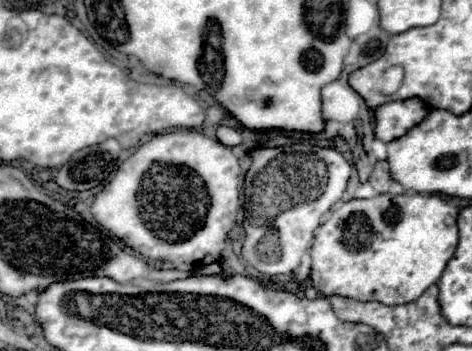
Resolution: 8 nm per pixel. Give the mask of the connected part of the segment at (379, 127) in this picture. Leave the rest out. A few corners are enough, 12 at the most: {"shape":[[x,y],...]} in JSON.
{"shape":[[423,98],[383,104],[375,110],[375,136],[405,136],[429,112]]}

